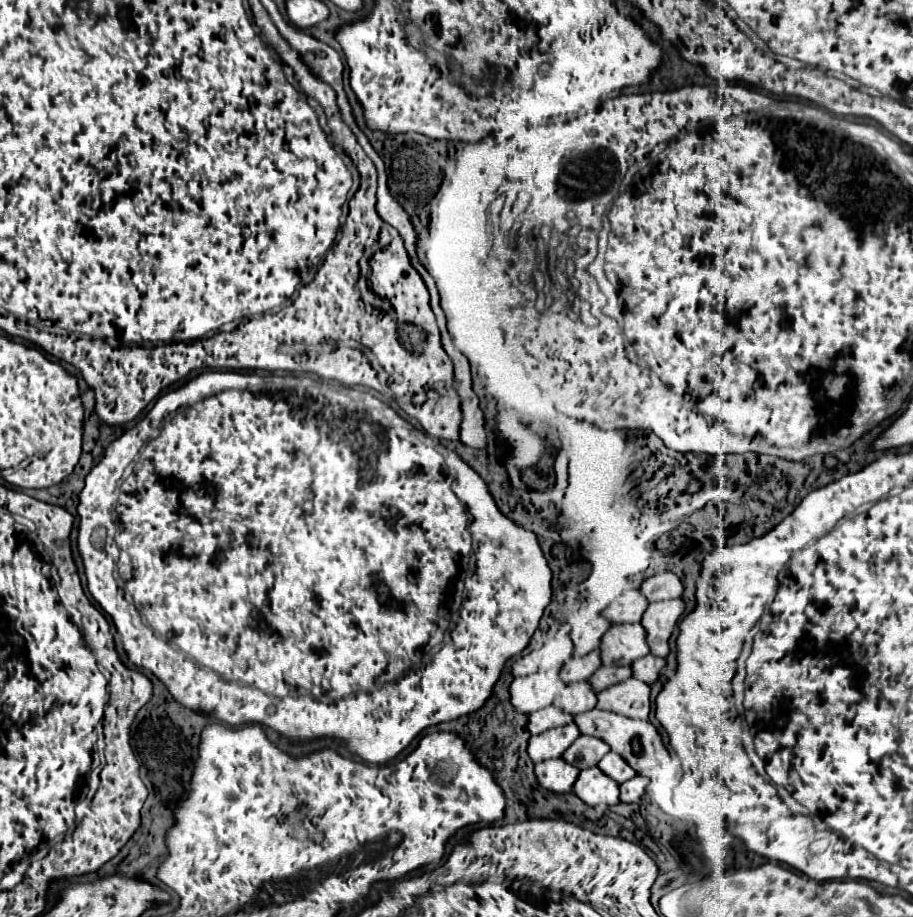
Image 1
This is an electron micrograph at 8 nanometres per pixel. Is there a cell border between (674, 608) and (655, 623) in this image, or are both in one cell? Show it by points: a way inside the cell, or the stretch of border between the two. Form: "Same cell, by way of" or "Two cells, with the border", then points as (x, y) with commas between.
Same cell, by way of (652, 620)

